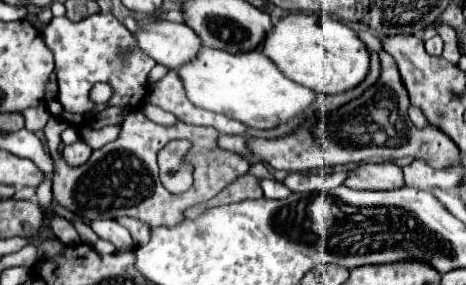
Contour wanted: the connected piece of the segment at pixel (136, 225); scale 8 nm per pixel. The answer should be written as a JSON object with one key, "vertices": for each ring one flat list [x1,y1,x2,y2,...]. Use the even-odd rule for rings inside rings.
{"vertices":[[121,217,119,223,121,223,123,227,129,229,129,233,131,233,131,237,133,237,133,241,135,241,137,247,149,243,149,237,151,237,151,229,149,229,149,225,145,225,143,221,131,219,131,217]]}

